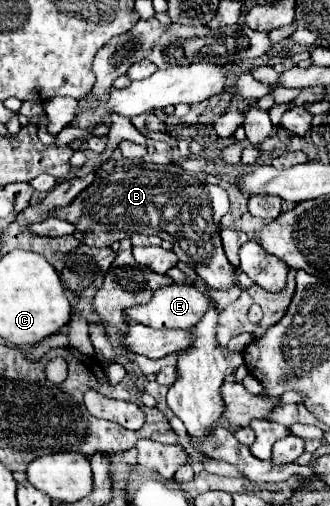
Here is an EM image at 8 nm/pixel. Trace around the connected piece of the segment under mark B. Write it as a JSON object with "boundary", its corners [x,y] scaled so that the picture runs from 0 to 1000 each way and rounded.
{"boundary":[[[415,324],[373,328],[361,336],[342,336],[330,344],[294,348],[276,368],[264,368],[233,391],[191,411],[167,411],[155,419],[161,431],[203,435],[227,443],[233,455],[252,458],[252,478],[264,486],[336,486],[342,478],[367,470],[391,470],[397,462],[482,462],[494,474],[512,474],[524,482],[524,494],[536,510],[561,522],[573,522],[591,542],[645,573],[694,573],[712,565],[712,530],[688,514],[664,466],[664,439],[694,415],[694,387],[688,379],[627,356],[627,348],[609,344],[512,344],[512,340],[482,340],[482,336],[452,336]]]}

